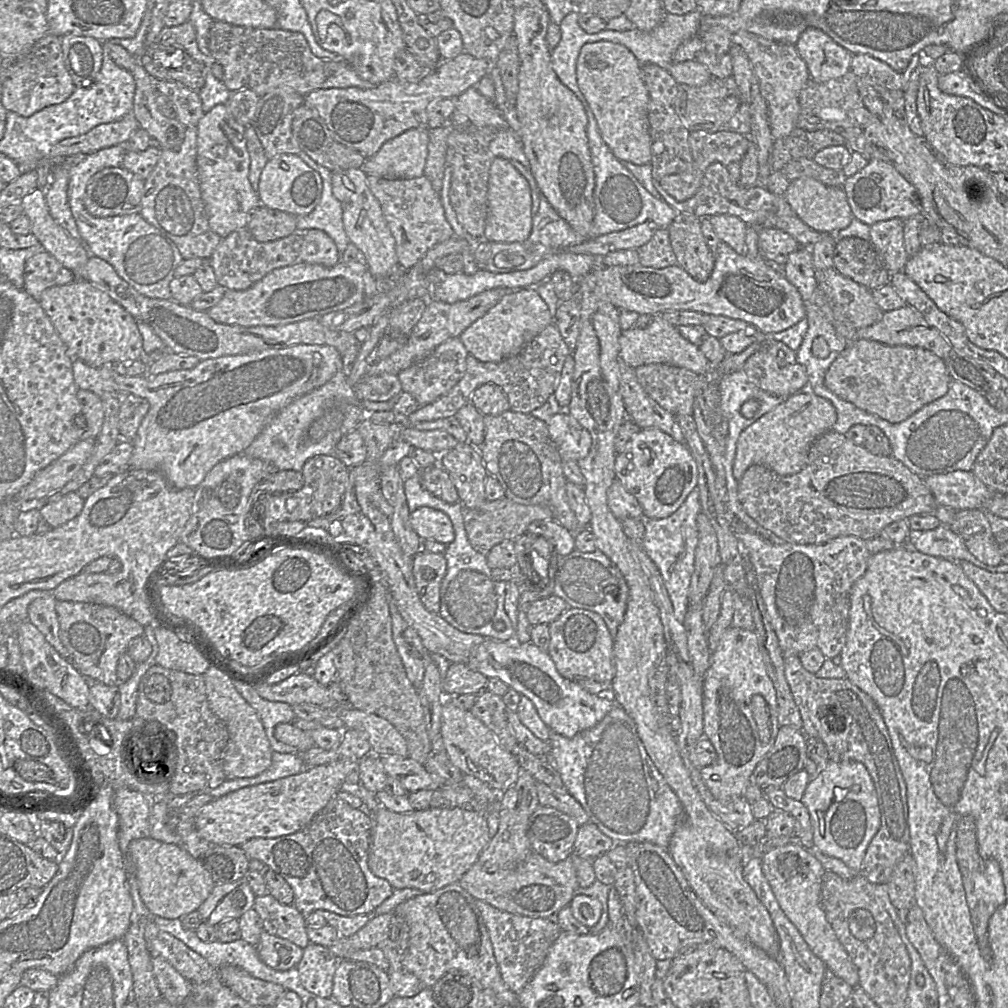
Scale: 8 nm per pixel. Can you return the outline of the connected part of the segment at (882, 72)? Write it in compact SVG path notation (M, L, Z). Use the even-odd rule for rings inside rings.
M855 54L852 56L850 70L870 86L905 91L910 76L919 62L920 56L915 54L905 70L898 72L871 55Z

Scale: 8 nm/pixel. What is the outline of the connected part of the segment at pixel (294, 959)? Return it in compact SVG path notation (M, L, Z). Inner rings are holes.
M266 931L255 947L261 961L277 971L296 967L303 955L303 949L296 944Z

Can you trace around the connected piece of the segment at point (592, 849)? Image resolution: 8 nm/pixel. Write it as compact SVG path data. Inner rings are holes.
M587 822L578 829L573 853L579 857L593 860L605 854L613 846L615 843L611 838L604 835L595 824Z

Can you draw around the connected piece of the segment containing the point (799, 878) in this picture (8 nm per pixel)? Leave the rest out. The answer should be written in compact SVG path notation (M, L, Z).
M799 842L777 846L761 855L762 872L785 915L797 927L811 951L837 977L853 988L859 985L857 967L838 940L822 907L822 877L825 871L814 853Z

